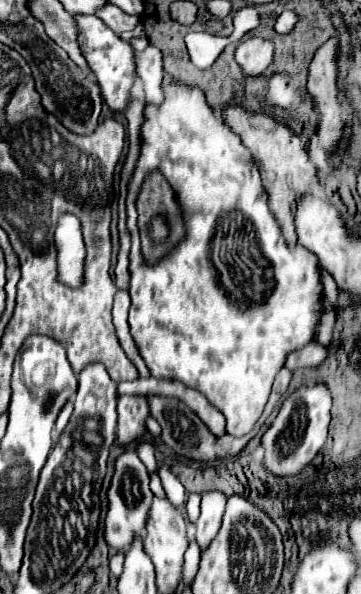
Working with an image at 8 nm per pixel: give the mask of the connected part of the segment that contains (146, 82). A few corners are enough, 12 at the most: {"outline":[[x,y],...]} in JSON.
{"outline":[[154,45],[134,51],[135,81],[144,107],[162,103],[162,53]]}

